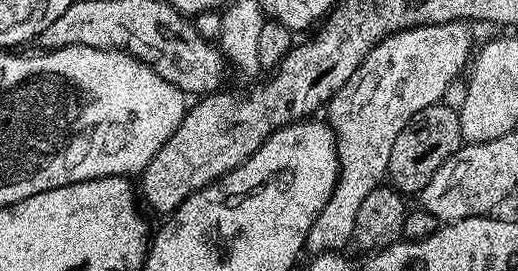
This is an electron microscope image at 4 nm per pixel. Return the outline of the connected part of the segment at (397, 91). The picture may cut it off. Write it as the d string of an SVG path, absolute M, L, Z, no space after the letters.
M463 21L443 22L442 24L426 24L425 26L410 26L407 30L399 30L398 33L392 34L389 38L383 38L381 42L375 46L366 56L366 60L362 60L362 64L354 72L354 76L350 76L350 80L346 80L346 84L334 97L326 107L326 121L332 128L332 135L336 138L336 155L340 158L340 175L336 181L334 192L330 196L330 200L326 200L326 208L322 208L322 212L318 212L318 216L314 220L314 224L308 233L308 245L306 247L309 255L327 254L329 252L343 251L343 246L347 242L353 241L352 233L354 232L354 220L358 217L358 207L361 206L362 200L366 200L366 196L370 196L370 192L374 192L388 177L388 165L390 164L390 152L394 149L394 140L398 140L398 132L402 132L402 128L406 128L406 124L410 124L410 120L414 116L418 116L418 112L422 112L422 108L430 108L437 105L441 101L440 98L452 86L452 81L465 73L466 67L469 65L470 59L474 54L474 46L472 50L472 34L467 30Z

